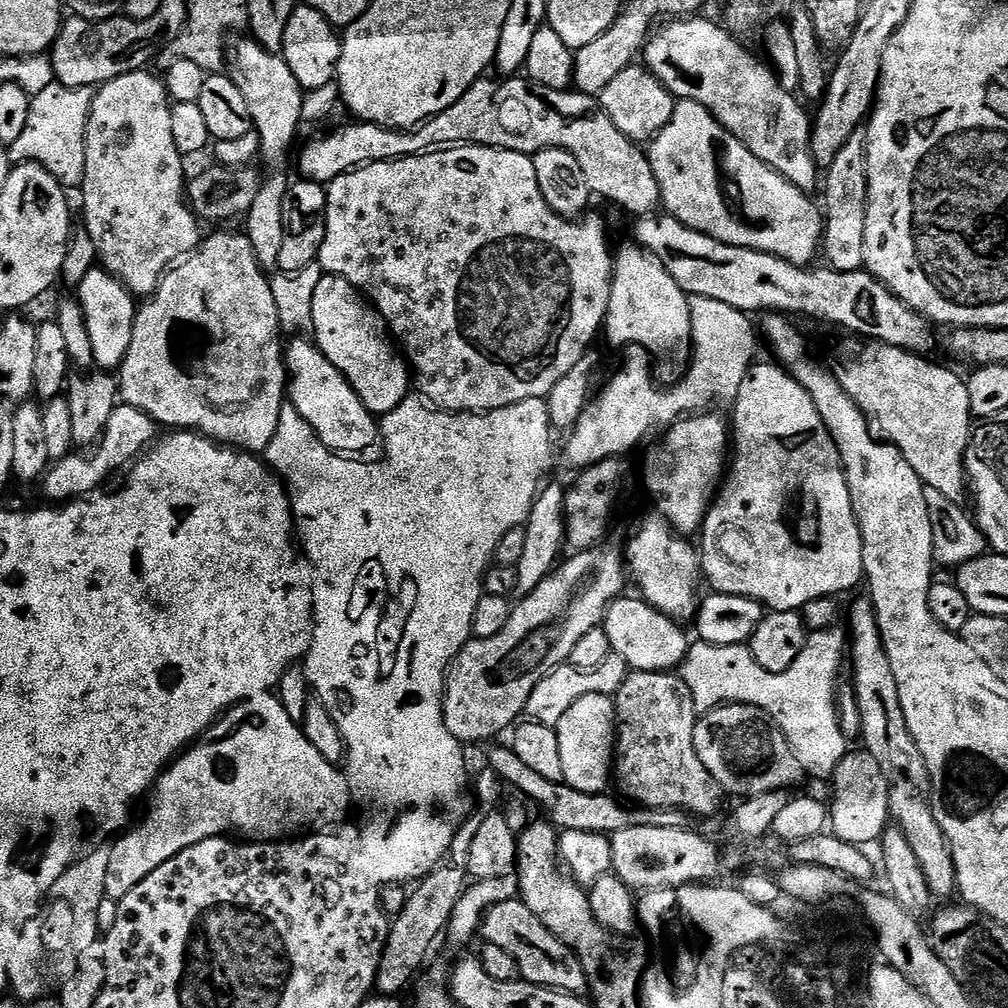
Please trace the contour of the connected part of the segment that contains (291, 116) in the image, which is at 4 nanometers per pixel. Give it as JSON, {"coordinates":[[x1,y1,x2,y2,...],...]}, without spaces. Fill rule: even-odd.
{"coordinates":[[245,38,236,46,232,45,226,52,226,70,250,109,253,129,260,138,260,158,263,167,269,164,280,168,281,172,289,173,288,154,292,140,296,136,298,126,301,127,302,102,304,91,292,74,289,66,281,55,266,51,251,38]]}

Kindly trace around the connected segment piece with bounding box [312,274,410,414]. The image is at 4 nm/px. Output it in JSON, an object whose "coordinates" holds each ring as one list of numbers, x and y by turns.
{"coordinates":[[324,274,314,290,314,343,324,357,350,382,374,414,394,410,410,395,410,365,398,351,388,325,363,292,341,276]]}

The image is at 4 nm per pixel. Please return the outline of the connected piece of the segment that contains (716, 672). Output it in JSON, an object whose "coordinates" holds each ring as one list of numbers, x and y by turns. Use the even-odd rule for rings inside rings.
{"coordinates":[[833,626,811,633,802,654,781,672,762,670,754,662,748,644,714,646,696,642,689,647,678,674,690,686,697,713,709,712,723,704,749,704,766,710,788,740,801,769,816,780,827,781,850,750,850,740,840,729,837,712,840,667,846,664,846,632,841,628]]}

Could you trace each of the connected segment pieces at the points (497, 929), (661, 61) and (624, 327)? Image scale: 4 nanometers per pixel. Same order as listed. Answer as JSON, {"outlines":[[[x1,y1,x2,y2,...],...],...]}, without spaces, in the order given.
{"outlines":[[[517,898,492,905,482,917,482,936,487,943,502,946,506,954,514,957,521,977,529,984,571,992,578,997,588,992,588,979,582,970,582,962,578,962,574,953,557,936,546,930,544,923,524,905,523,900]],[[676,18,657,27,654,34,649,36,642,53,643,63,648,71,658,78,658,82,662,82,662,86,666,86,666,90,677,101,689,100,701,104,727,132,734,134,734,138,742,142,742,146,746,146,746,150,750,150,750,154,754,154,754,158,766,162,766,166,798,186,798,190,815,193,815,188,817,191,821,183,822,172,814,162,812,120,809,113,808,116,804,113,805,105,793,93,782,90,780,77,775,71,763,59,760,61,758,57,751,56,740,45,743,43,727,28,717,21,716,25,712,20,700,19]],[[639,243,624,244,614,252,612,265,612,289,608,313,602,329,603,339,608,339,617,350,629,346,645,348,649,357,669,360,677,364,680,370,687,369,692,355,692,305,687,292,681,290,678,282,666,270,666,266,648,249,640,247]]]}

